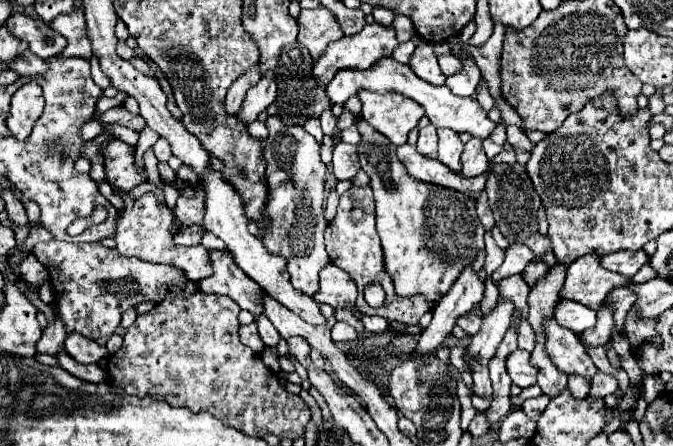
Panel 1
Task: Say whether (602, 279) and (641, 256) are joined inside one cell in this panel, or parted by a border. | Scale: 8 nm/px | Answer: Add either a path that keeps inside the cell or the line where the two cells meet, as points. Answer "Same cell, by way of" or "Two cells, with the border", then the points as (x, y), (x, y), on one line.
Two cells, with the border (599, 256), (599, 263), (606, 270), (629, 277), (635, 276), (644, 264), (649, 263)

